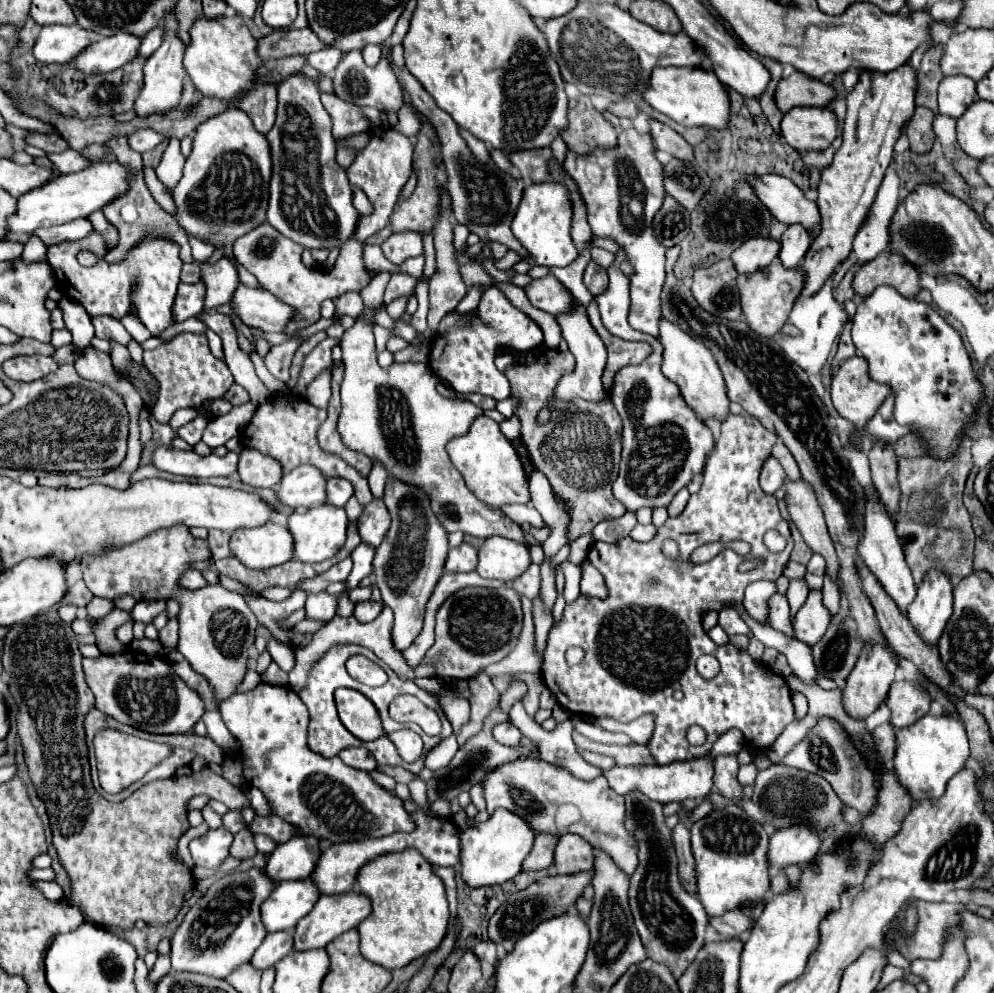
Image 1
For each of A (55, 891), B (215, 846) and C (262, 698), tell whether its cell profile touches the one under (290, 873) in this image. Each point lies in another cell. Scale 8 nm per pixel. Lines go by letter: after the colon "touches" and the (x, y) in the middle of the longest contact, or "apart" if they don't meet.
A: apart
B: apart
C: touches (314, 836)

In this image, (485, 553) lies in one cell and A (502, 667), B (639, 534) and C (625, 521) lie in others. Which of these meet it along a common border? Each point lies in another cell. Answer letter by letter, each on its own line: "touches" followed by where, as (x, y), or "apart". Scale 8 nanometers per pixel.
A: apart
B: apart
C: apart

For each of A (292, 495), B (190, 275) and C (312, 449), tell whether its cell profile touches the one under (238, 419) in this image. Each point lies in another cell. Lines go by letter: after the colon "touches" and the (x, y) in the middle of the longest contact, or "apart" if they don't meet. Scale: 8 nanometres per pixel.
A: apart
B: apart
C: touches (247, 422)

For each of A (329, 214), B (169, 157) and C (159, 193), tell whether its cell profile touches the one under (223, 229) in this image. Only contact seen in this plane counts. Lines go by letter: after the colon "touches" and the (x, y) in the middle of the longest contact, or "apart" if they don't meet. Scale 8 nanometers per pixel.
A: touches (270, 175)
B: touches (181, 174)
C: touches (174, 206)

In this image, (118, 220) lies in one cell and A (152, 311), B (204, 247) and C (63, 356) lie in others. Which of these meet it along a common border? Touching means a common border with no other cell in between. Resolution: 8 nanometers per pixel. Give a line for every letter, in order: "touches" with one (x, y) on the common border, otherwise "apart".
A: touches (139, 241)
B: touches (190, 248)
C: apart

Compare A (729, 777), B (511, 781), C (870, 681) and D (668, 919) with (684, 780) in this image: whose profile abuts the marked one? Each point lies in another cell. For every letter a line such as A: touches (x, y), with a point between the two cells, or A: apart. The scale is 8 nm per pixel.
A: touches (713, 774)
B: touches (611, 786)
C: apart
D: touches (646, 795)

